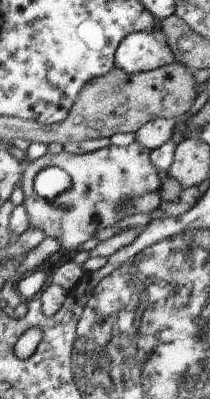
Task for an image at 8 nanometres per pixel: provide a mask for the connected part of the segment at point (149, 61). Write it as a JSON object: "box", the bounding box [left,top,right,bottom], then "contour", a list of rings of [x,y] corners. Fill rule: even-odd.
{"box":[116,32,176,74],"contour":[[[133,32],[116,52],[116,68],[128,74],[143,73],[172,64],[176,58],[164,42],[158,42],[152,32]]]}

